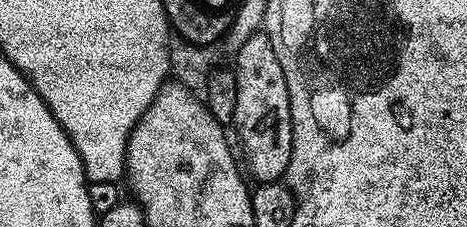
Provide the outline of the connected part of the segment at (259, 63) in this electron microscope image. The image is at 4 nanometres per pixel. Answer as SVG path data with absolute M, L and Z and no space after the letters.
M263 31L251 33L235 52L238 103L234 107L231 124L236 125L240 145L244 148L243 164L246 169L248 164L257 182L280 181L288 172L292 150L292 120L282 63L278 63L278 55L274 55L274 47Z

